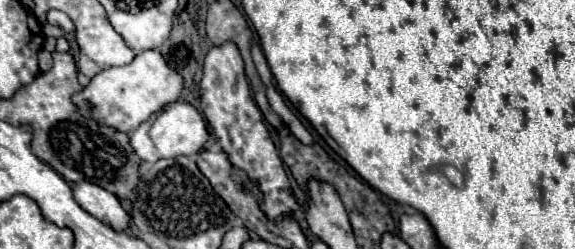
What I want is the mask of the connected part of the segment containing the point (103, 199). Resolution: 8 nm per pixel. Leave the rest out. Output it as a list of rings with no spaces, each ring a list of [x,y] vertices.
[[[81,180],[73,184],[73,198],[79,202],[79,206],[83,206],[83,210],[95,214],[95,218],[103,218],[103,222],[111,222],[115,230],[127,230],[129,218],[125,208],[121,206],[119,198],[107,192],[105,188]]]

